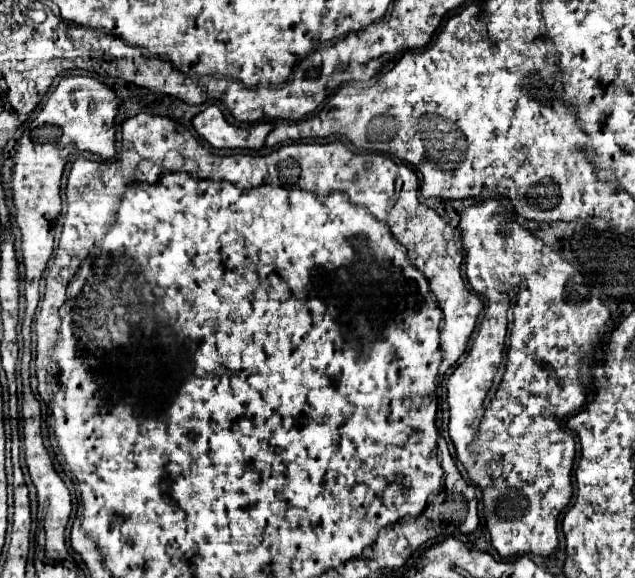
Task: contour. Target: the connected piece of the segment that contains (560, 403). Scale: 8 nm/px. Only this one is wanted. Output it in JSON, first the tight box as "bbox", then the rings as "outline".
{"bbox":[448,199,610,557],"outline":[[[488,199],[484,203],[472,205],[468,209],[462,211],[462,219],[460,219],[460,233],[462,233],[462,247],[466,251],[466,277],[468,283],[472,285],[472,289],[486,301],[484,307],[484,315],[482,321],[478,325],[478,333],[476,339],[472,343],[472,347],[468,349],[468,353],[464,355],[464,359],[458,363],[458,367],[454,369],[454,373],[448,377],[448,409],[450,409],[450,423],[448,423],[448,431],[450,431],[450,439],[456,445],[456,453],[458,453],[458,461],[466,467],[468,477],[482,489],[484,495],[484,507],[486,507],[486,525],[492,537],[492,547],[500,553],[500,557],[514,557],[514,555],[526,555],[526,553],[534,553],[534,555],[550,555],[556,551],[558,547],[558,517],[562,513],[562,509],[570,503],[572,499],[572,465],[574,465],[574,437],[564,429],[564,421],[576,413],[576,409],[580,409],[586,401],[586,379],[580,371],[582,359],[584,357],[594,357],[596,355],[596,347],[600,343],[602,331],[610,319],[610,311],[608,307],[600,301],[598,295],[592,293],[592,287],[586,283],[584,275],[580,271],[576,271],[570,263],[566,263],[556,251],[552,251],[550,247],[546,247],[542,241],[538,241],[530,231],[522,229],[514,217],[510,217],[502,207],[498,199]]]}

